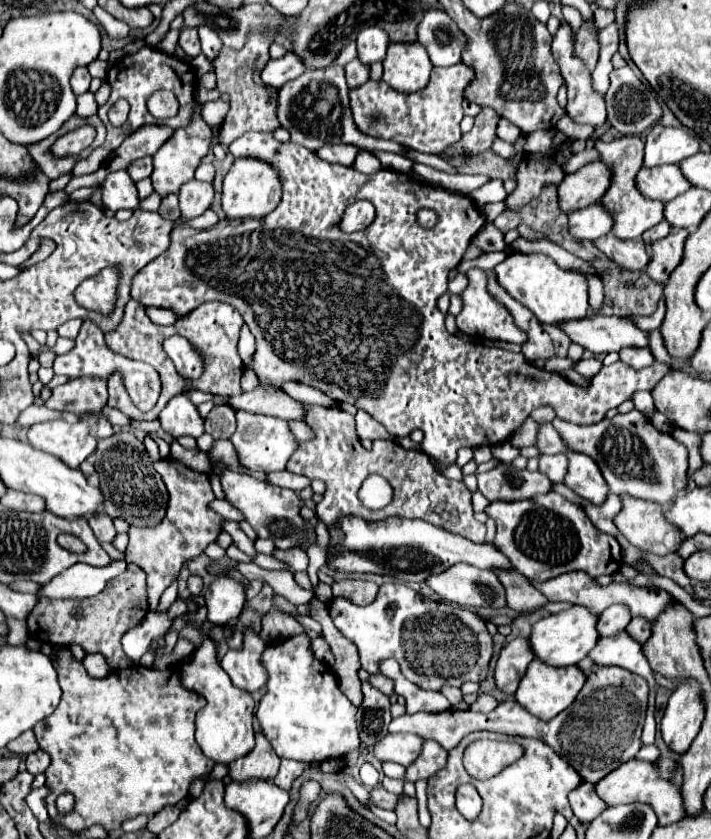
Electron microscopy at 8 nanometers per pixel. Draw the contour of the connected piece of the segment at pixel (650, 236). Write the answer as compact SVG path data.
M661 221L659 225L655 225L655 227L647 229L641 237L643 237L643 243L645 243L645 245L649 245L649 243L653 243L653 241L659 241L659 239L667 237L667 233L669 233L669 231L671 231L671 225L669 225L667 221Z

